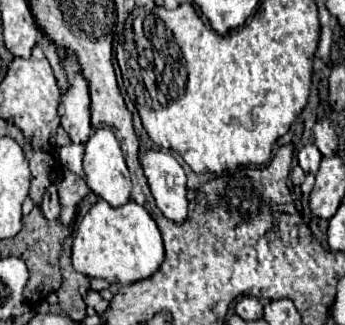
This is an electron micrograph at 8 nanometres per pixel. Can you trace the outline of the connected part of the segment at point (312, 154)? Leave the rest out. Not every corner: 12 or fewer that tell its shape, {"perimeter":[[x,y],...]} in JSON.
{"perimeter":[[304,145],[296,159],[304,173],[316,173],[322,153],[314,145]]}

